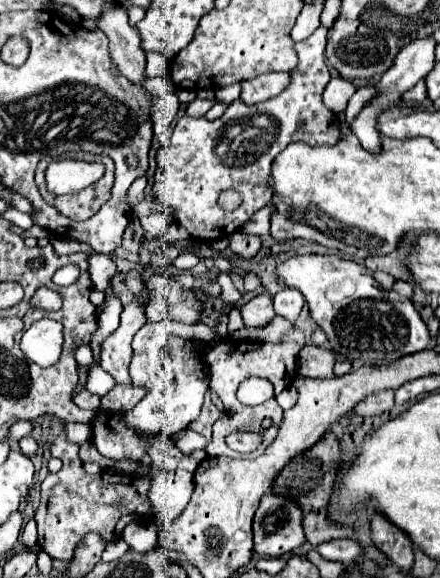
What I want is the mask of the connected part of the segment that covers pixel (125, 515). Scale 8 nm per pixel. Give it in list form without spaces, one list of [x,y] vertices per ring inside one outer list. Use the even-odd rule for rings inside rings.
[[[65,431],[49,445],[51,457],[63,461],[63,467],[55,475],[47,475],[41,483],[41,505],[35,511],[37,521],[37,543],[53,559],[71,561],[75,545],[91,531],[99,531],[105,541],[121,537],[125,525],[151,517],[151,507],[147,501],[147,489],[151,477],[119,475],[115,471],[101,471],[97,475],[87,475],[79,459],[79,445],[67,441]]]

